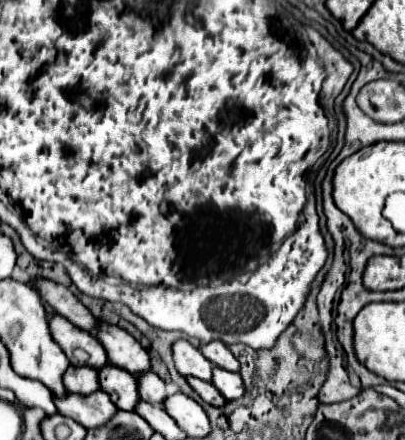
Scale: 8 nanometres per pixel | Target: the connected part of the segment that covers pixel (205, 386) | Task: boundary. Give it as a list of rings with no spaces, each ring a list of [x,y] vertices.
[[[186,378],[186,380],[188,380],[188,384],[200,394],[200,398],[202,398],[204,402],[208,402],[208,404],[212,404],[212,406],[218,406],[218,408],[222,408],[222,406],[226,404],[226,398],[220,396],[220,392],[216,390],[214,384],[210,384],[210,382],[200,382],[198,378]]]

